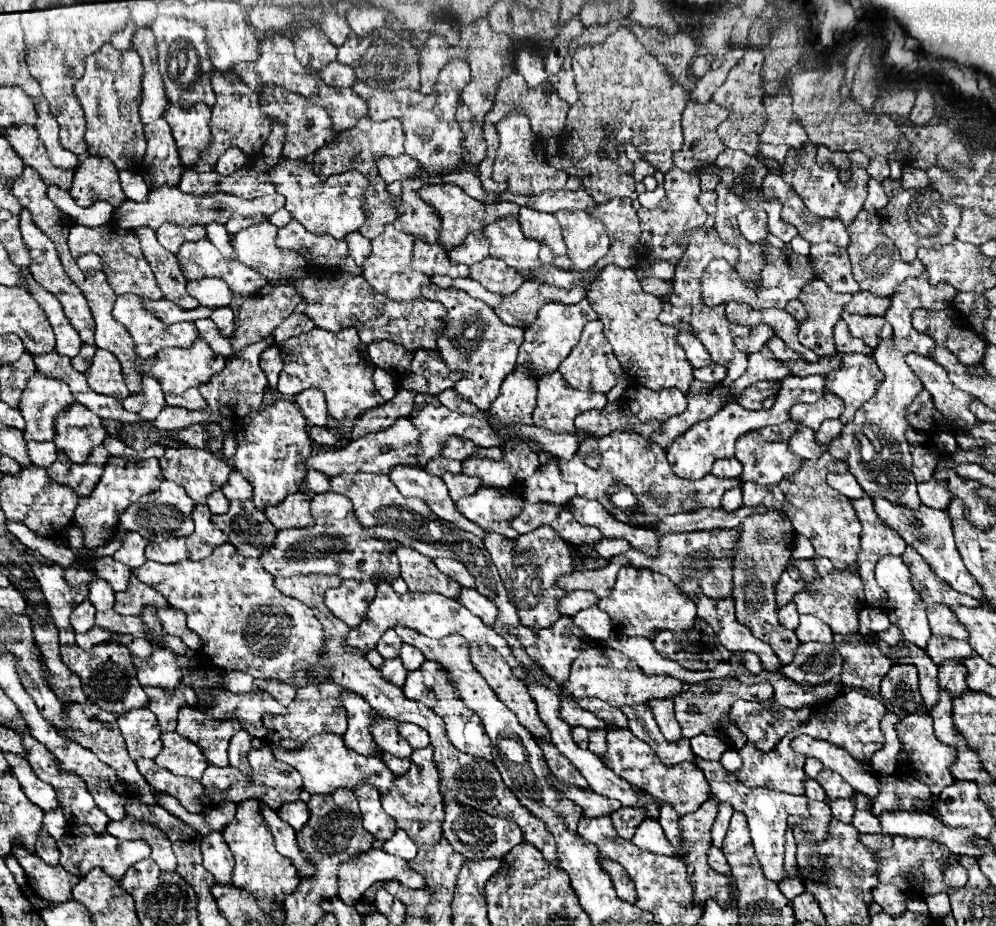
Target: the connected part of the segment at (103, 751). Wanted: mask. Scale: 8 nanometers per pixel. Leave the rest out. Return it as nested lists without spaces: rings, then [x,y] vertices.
[[[66,704],[66,718],[70,718],[70,728],[66,728],[66,732],[62,732],[62,736],[68,736],[68,740],[74,740],[82,748],[94,752],[104,764],[110,764],[110,768],[114,768],[114,772],[120,778],[124,778],[130,786],[146,784],[146,780],[140,776],[134,760],[126,752],[126,744],[118,730],[114,714],[98,708],[96,704]]]

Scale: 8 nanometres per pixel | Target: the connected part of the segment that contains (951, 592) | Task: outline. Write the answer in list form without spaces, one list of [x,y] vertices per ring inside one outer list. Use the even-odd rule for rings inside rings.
[[[910,546],[902,554],[902,560],[912,574],[910,580],[914,584],[914,590],[922,596],[922,602],[926,606],[930,606],[930,604],[944,604],[948,608],[954,608],[954,606],[976,608],[976,606],[980,606],[978,600],[974,600],[966,594],[960,594],[954,588],[950,588],[946,582],[938,580],[938,576],[932,572],[932,568],[928,568],[926,562],[922,560],[922,556],[918,552],[914,552]]]

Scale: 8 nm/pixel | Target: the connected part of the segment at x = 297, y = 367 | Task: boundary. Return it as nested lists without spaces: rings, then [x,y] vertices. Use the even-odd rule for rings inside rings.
[[[312,328],[302,336],[294,336],[284,342],[286,352],[282,352],[284,368],[276,390],[284,396],[294,396],[306,388],[320,388],[326,394],[328,414],[334,420],[354,420],[362,412],[380,406],[384,398],[378,394],[372,382],[374,364],[366,356],[366,344],[362,344],[356,328],[346,328],[340,332],[328,332]]]

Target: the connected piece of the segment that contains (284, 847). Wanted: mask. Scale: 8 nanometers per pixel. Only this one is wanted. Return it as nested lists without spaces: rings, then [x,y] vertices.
[[[262,804],[262,818],[268,824],[268,828],[272,830],[272,836],[276,840],[276,850],[282,856],[292,860],[292,864],[296,866],[300,876],[310,876],[310,872],[314,872],[314,868],[310,868],[310,862],[306,860],[306,856],[302,856],[302,850],[296,844],[296,832],[286,822],[282,822],[280,816],[274,810],[270,810],[266,804]]]

